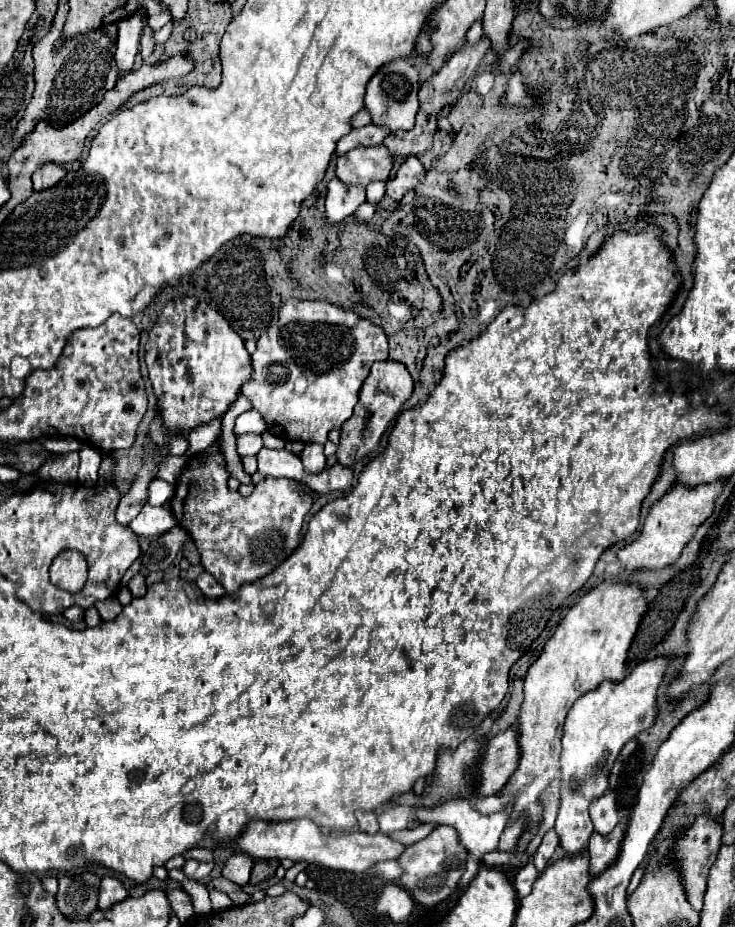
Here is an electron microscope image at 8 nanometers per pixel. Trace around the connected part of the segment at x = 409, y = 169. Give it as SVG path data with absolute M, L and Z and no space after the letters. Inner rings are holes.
M416 157L406 159L400 165L400 169L396 171L396 177L388 181L386 195L390 199L394 199L394 201L400 201L408 191L416 189L416 185L422 181L424 175L426 175L426 169L424 169L424 165Z

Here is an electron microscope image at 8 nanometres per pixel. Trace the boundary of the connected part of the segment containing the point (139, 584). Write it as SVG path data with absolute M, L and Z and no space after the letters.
M136 573L136 575L130 579L128 587L130 587L130 591L132 591L134 597L142 597L142 595L146 593L146 577L144 577L142 573Z

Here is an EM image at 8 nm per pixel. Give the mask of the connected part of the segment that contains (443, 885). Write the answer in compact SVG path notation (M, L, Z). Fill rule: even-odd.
M436 827L428 837L418 843L412 843L404 849L404 853L396 859L402 867L402 875L394 881L398 887L410 893L412 901L422 907L434 907L454 893L464 869L466 869L466 847L458 843L452 827Z

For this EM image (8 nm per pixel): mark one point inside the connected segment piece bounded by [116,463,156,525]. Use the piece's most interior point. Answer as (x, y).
(130, 505)

